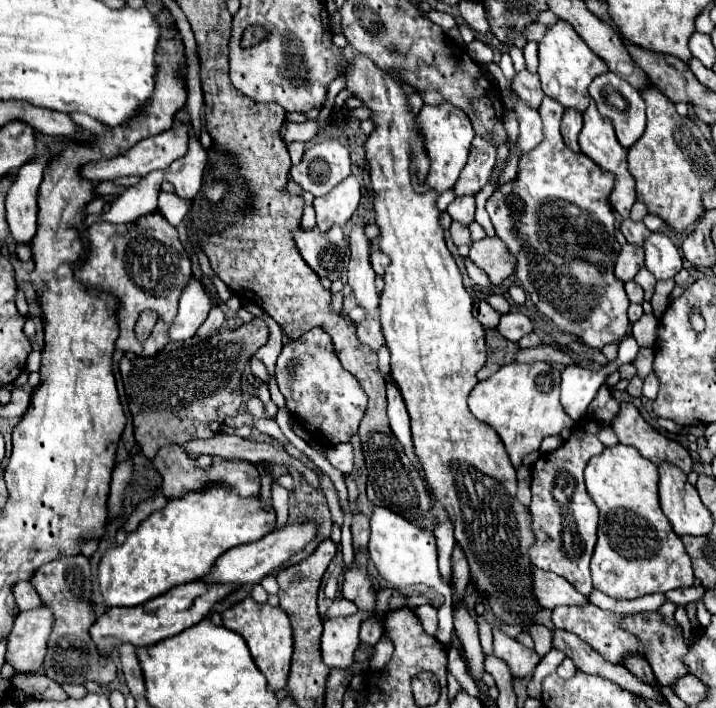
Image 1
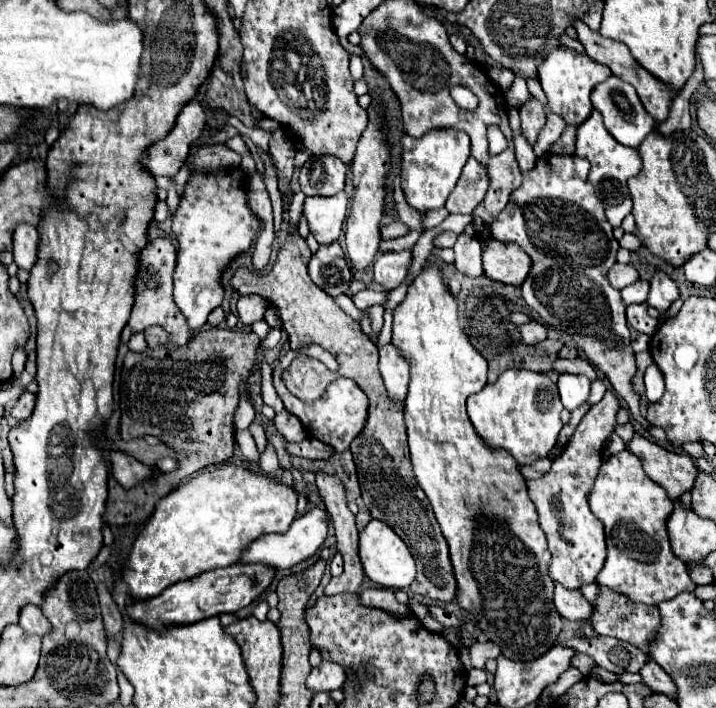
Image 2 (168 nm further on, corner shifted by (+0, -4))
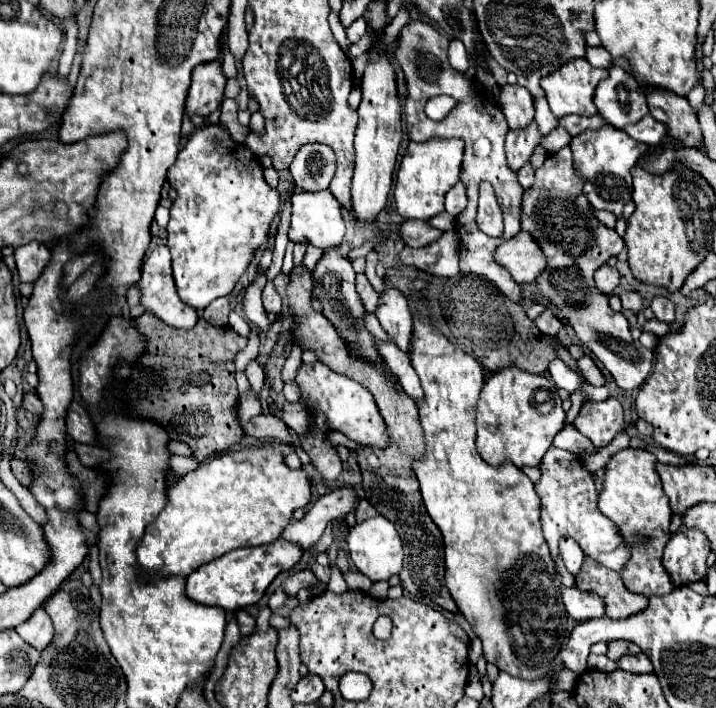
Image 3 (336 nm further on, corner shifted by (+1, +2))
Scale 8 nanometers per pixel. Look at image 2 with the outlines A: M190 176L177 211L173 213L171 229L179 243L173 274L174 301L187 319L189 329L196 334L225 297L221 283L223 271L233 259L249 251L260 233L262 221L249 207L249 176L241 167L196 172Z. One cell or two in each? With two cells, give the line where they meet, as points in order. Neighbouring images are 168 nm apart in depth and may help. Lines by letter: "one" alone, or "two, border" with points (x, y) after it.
A: one

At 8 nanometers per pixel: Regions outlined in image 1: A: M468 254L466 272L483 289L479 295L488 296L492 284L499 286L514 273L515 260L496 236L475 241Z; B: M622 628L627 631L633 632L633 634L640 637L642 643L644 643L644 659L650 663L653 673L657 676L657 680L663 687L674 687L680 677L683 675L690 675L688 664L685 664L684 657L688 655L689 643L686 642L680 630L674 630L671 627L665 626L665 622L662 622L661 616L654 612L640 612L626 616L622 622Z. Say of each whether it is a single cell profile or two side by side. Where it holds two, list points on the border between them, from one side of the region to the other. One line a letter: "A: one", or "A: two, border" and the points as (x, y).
A: two, border (467, 258), (488, 277), (491, 284)
B: one

